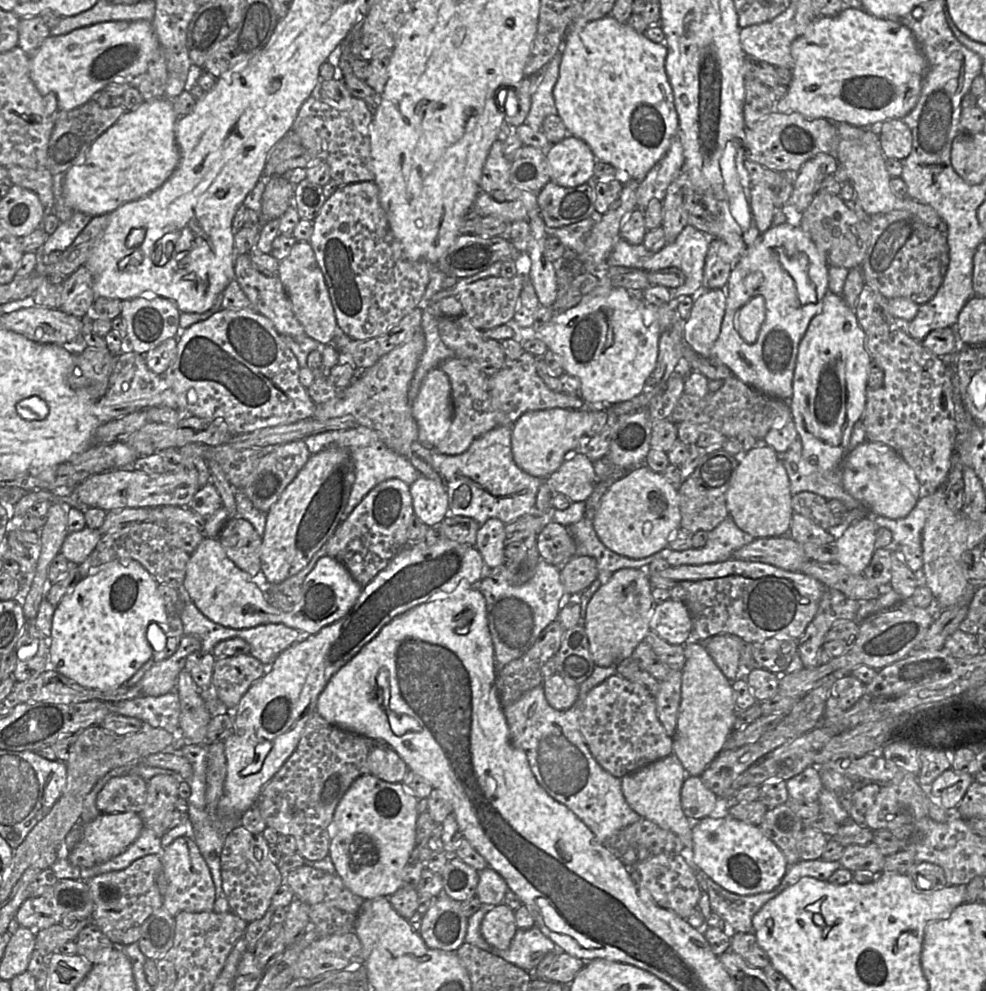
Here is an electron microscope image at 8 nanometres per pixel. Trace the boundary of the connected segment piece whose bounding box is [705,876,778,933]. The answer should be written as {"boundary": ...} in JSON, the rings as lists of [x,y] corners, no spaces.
{"boundary":[[[709,876],[705,878],[705,885],[712,911],[729,923],[736,933],[753,933],[753,916],[766,902],[778,895],[778,886],[770,892],[754,895],[735,894]]]}

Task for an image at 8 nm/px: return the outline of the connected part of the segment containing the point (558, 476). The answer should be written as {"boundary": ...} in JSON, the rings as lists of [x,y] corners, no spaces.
{"boundary":[[[580,451],[574,452],[547,478],[547,482],[553,492],[565,494],[572,502],[581,502],[593,492],[597,478],[589,458]]]}

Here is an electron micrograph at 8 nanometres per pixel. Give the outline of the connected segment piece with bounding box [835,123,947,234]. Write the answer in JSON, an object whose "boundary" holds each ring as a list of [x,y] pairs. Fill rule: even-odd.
{"boundary":[[[835,123],[835,125],[840,137],[836,159],[844,165],[848,175],[847,182],[854,188],[861,207],[869,217],[893,210],[905,210],[917,216],[928,226],[937,228],[946,234],[947,224],[931,206],[920,203],[910,197],[899,198],[893,194],[890,187],[891,176],[885,164],[886,157],[882,153],[876,133],[848,123]]]}

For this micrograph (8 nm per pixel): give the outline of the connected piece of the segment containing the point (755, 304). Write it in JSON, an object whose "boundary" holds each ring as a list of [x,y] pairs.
{"boundary":[[[763,296],[752,297],[736,313],[735,327],[741,338],[747,343],[754,343],[765,319],[765,299]]]}

